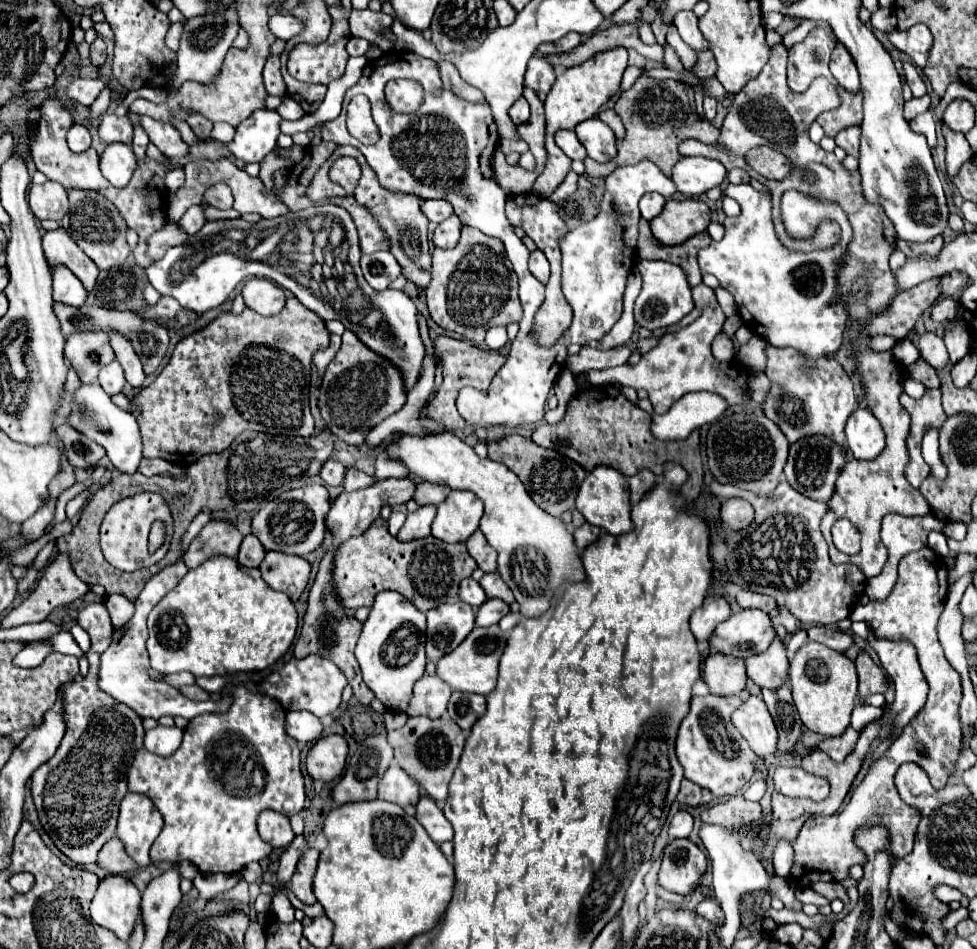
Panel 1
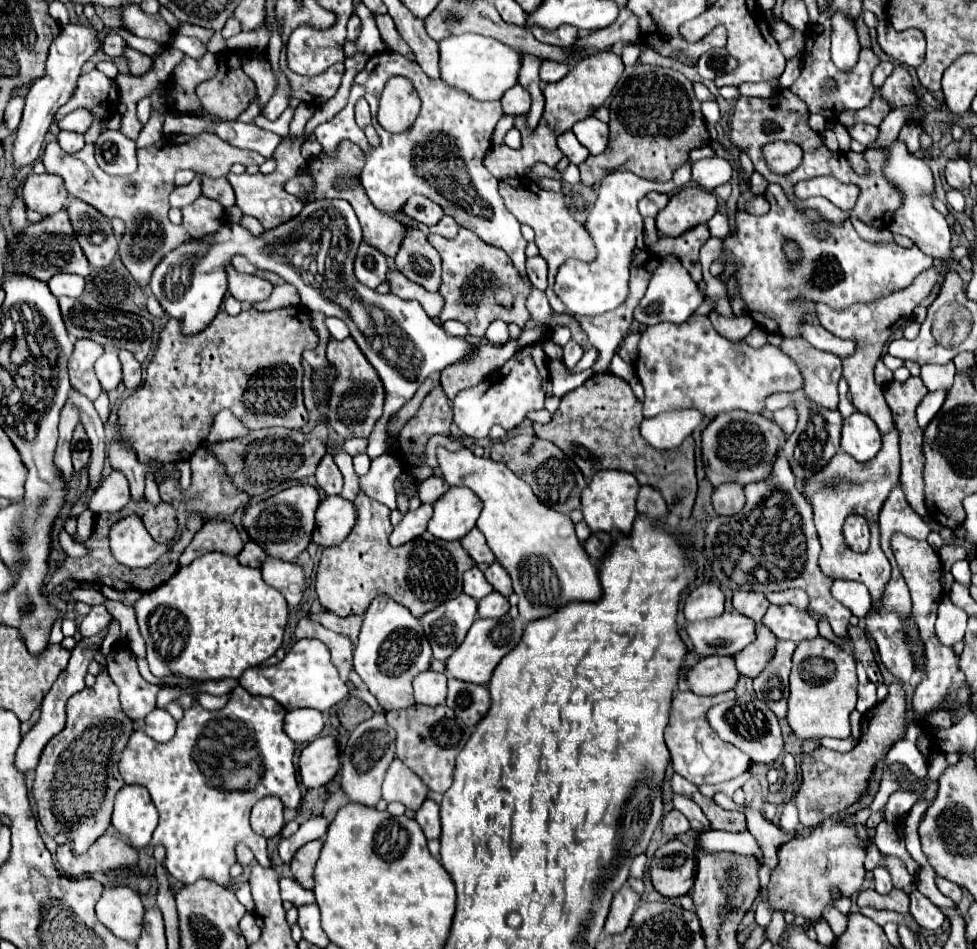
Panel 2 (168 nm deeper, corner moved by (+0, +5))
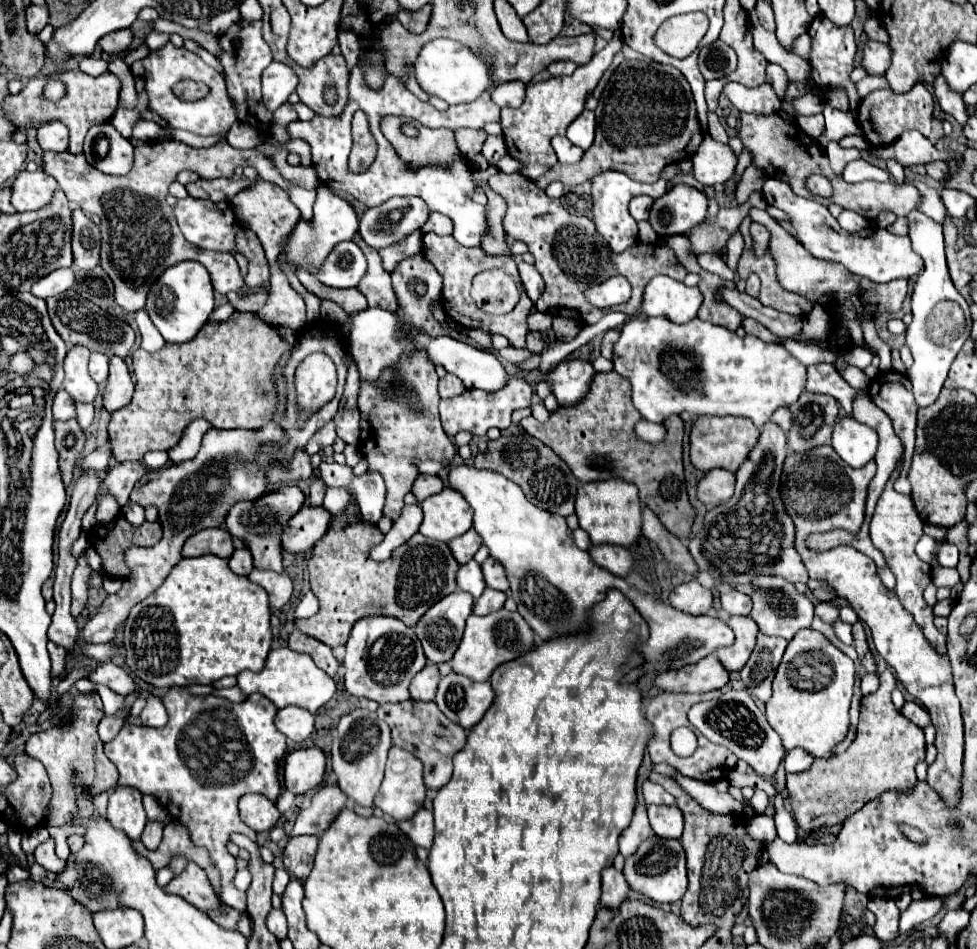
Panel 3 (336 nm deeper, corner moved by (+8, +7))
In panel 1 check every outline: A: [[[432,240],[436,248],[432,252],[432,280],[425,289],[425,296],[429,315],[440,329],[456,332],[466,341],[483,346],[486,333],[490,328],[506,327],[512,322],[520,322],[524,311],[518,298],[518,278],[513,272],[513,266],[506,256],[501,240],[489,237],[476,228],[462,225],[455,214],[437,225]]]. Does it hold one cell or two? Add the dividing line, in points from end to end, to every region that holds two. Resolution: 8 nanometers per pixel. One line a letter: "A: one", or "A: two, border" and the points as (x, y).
A: two, border (462, 225), (457, 242), (452, 247), (436, 247)

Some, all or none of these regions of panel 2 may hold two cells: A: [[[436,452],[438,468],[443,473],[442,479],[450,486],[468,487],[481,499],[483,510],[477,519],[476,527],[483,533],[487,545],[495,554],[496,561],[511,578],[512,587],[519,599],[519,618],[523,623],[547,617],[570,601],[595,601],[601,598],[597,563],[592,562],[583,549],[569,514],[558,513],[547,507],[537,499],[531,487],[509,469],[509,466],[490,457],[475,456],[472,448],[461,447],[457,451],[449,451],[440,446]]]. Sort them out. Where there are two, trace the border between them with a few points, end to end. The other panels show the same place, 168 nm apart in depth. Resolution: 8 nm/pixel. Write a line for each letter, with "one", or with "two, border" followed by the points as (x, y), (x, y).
A: one

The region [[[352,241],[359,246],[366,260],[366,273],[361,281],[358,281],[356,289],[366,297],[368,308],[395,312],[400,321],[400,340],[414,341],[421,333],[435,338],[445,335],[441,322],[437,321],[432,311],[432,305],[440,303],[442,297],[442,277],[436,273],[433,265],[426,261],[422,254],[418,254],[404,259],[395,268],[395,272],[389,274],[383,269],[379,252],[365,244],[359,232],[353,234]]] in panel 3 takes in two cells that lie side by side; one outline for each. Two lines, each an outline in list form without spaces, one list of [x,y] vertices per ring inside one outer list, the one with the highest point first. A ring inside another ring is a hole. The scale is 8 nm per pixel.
[[[359,232],[353,234],[352,241],[359,246],[366,260],[366,273],[361,281],[358,281],[356,289],[366,297],[368,308],[395,312],[398,303],[394,296],[392,279],[383,269],[379,252],[365,244]]]
[[[422,254],[414,255],[404,259],[390,274],[394,296],[396,296],[398,307],[395,310],[400,321],[400,340],[416,340],[418,334],[423,333],[429,337],[440,337],[445,335],[441,322],[437,321],[432,311],[432,305],[440,303],[442,297],[442,277],[436,273],[436,269]]]

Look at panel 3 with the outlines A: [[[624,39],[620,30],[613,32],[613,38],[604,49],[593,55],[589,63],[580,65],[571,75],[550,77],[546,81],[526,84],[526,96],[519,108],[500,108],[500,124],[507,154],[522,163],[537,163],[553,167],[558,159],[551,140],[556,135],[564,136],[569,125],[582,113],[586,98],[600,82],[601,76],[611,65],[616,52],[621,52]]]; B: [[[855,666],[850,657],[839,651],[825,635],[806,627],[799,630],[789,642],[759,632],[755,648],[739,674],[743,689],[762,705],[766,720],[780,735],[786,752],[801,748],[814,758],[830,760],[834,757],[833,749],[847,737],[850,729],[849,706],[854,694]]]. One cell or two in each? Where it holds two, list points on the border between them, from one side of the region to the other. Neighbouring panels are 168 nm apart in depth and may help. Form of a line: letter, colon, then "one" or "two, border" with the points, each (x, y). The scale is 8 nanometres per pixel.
A: one
B: two, border (788, 642), (773, 673), (771, 693), (763, 705)

